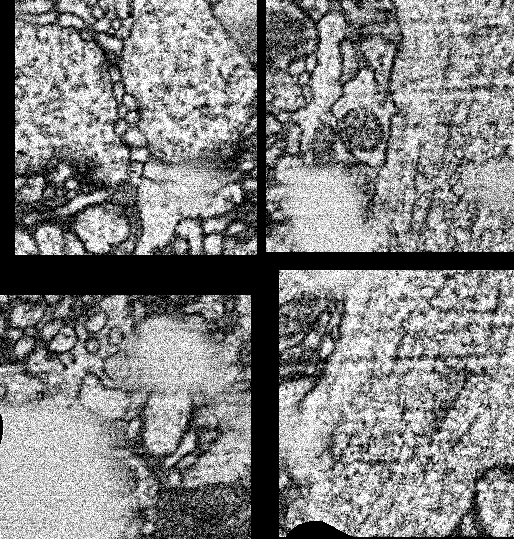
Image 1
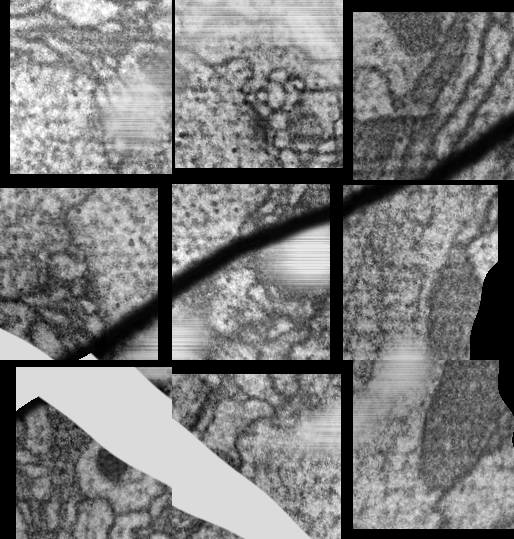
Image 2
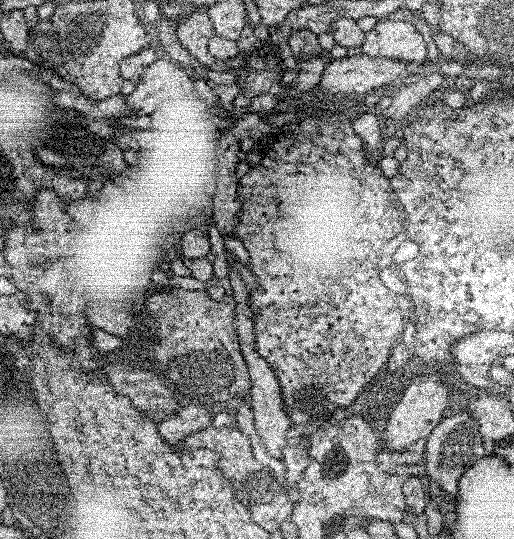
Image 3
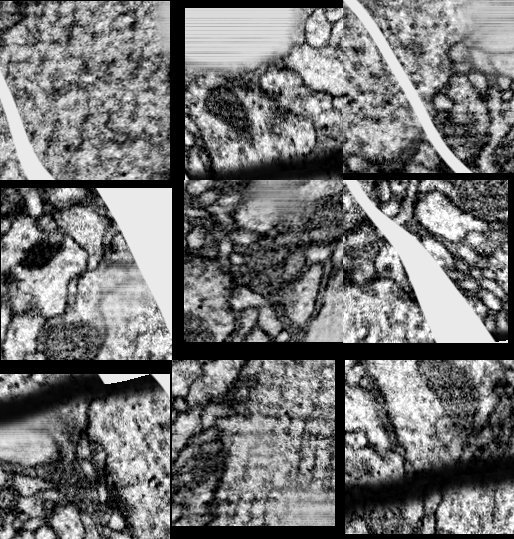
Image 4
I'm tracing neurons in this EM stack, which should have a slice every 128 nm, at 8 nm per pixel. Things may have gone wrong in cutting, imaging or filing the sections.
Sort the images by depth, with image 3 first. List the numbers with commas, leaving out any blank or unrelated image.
3, 2, 4, 1

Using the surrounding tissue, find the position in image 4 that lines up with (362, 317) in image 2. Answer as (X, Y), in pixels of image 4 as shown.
(287, 485)

